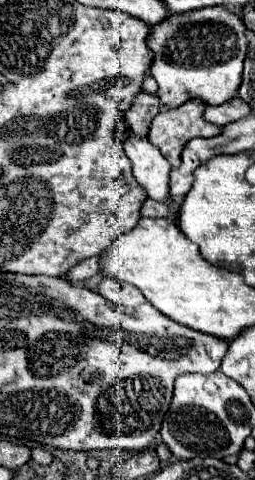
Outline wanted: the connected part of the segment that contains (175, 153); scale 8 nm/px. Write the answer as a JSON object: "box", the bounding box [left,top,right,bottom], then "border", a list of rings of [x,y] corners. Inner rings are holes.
{"box":[149,99,221,167],"border":[[[189,99],[177,109],[159,113],[149,131],[149,141],[163,153],[171,167],[179,167],[181,151],[187,141],[193,137],[215,137],[221,133],[221,127],[203,119],[205,103],[201,99]]]}

